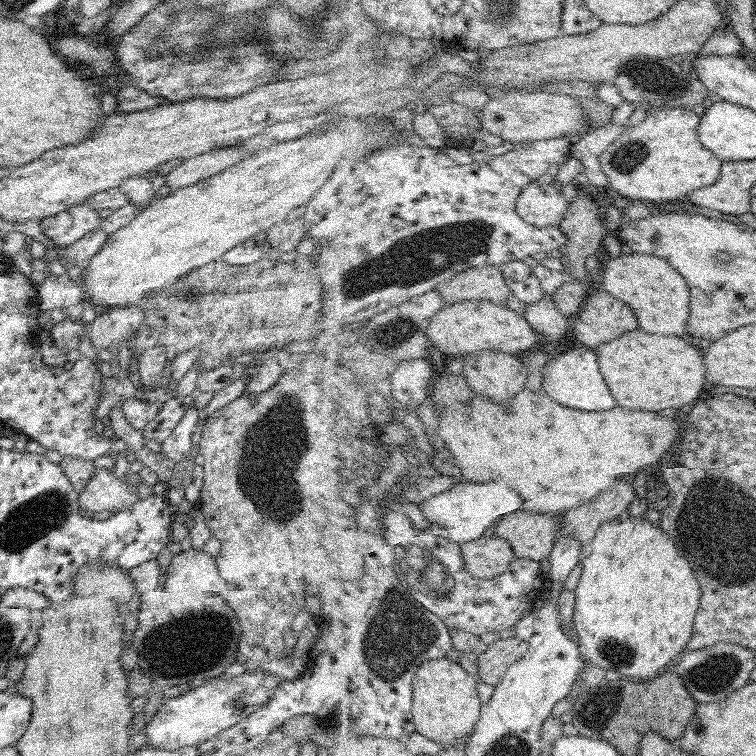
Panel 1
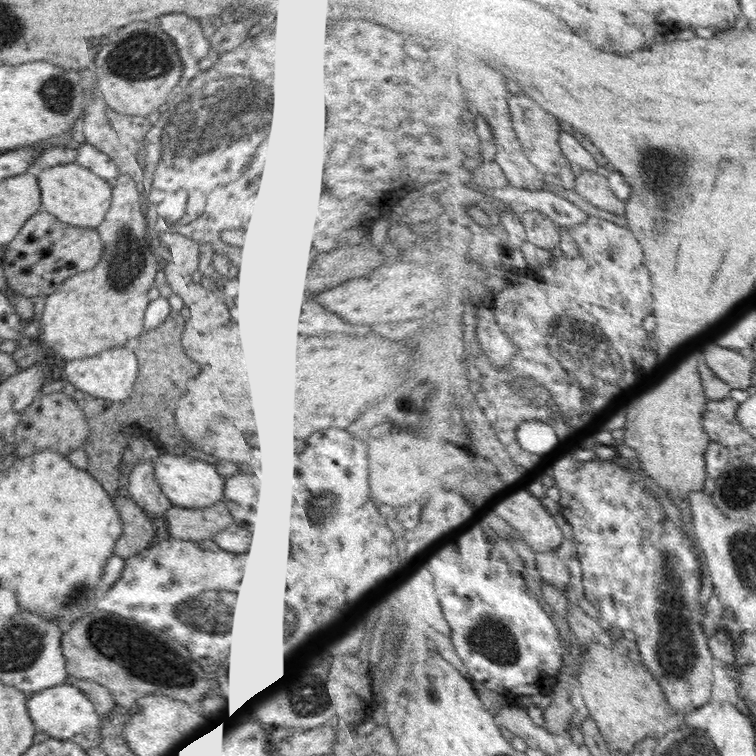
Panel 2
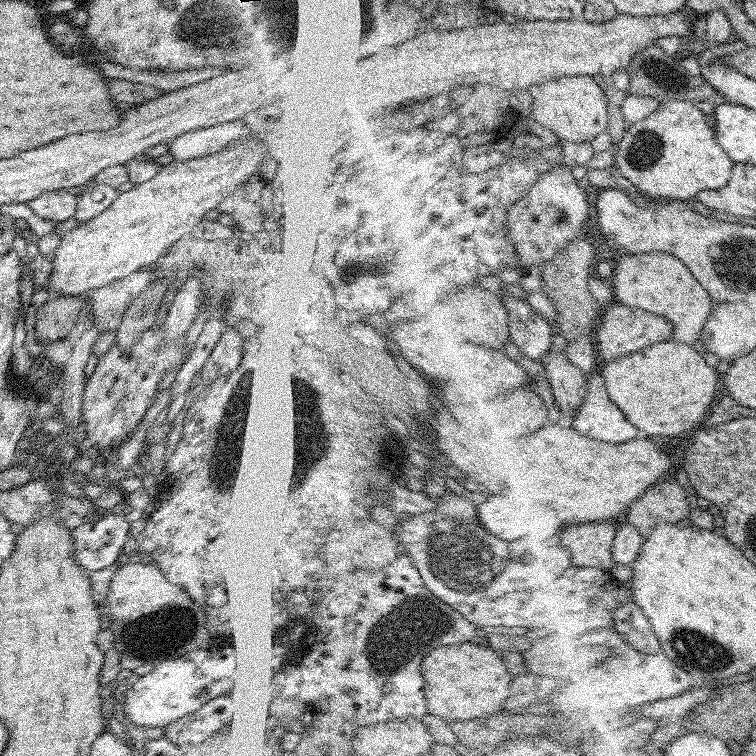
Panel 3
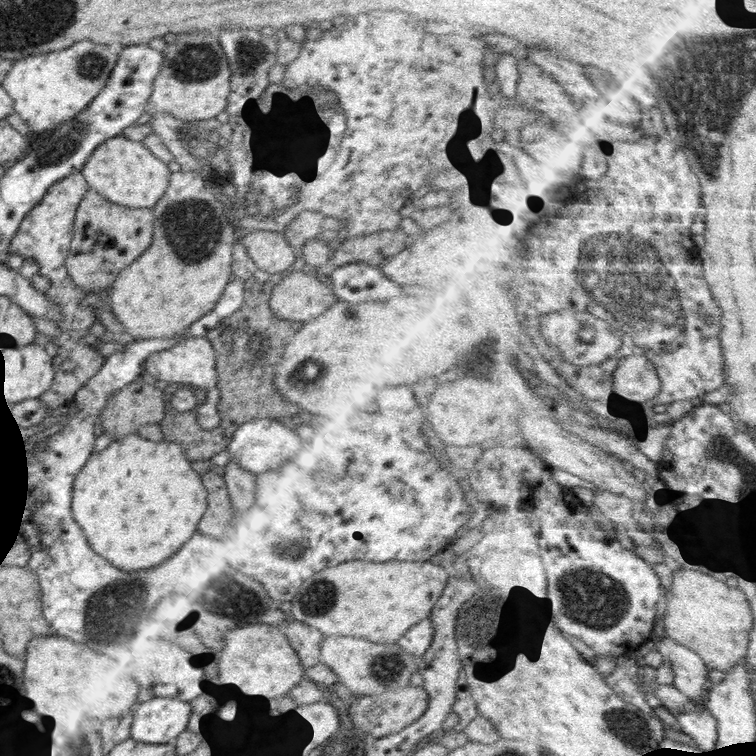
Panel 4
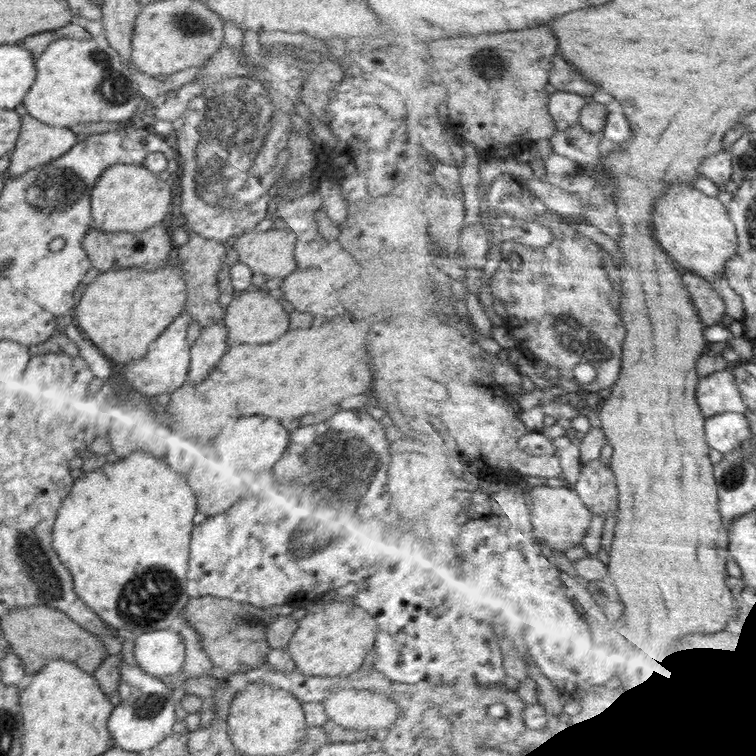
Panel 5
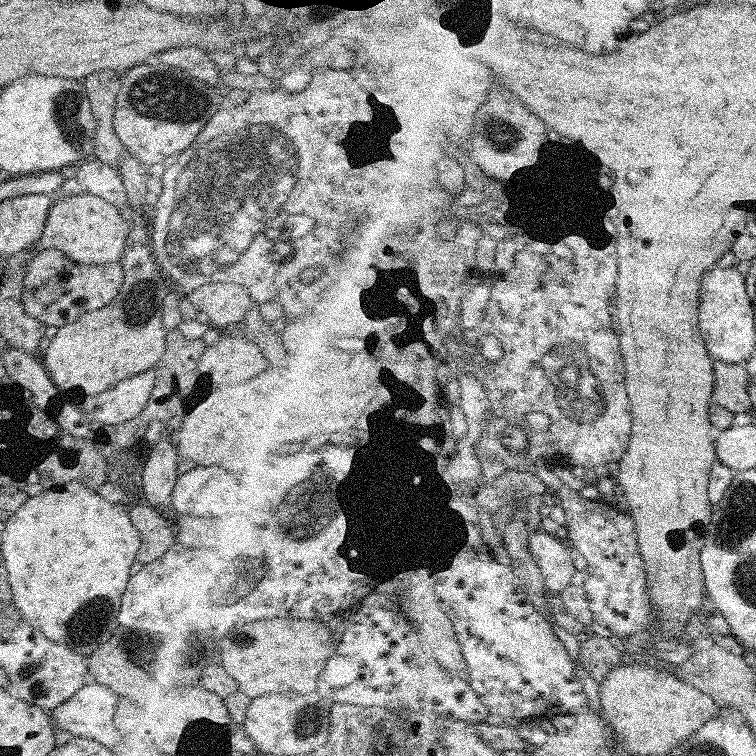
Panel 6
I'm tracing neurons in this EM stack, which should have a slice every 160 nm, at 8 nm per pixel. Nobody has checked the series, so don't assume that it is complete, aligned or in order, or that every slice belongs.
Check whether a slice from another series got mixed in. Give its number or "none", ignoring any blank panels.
none

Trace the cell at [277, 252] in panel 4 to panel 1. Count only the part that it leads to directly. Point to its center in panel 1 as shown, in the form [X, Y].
[486, 283]

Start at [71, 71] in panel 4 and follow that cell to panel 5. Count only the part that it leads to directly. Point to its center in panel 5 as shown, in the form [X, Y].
[77, 81]

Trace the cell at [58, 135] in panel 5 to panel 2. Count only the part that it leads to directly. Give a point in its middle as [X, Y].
[15, 199]

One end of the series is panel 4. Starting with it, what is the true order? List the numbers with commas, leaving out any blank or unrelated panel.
4, 2, 6, 5, 3, 1

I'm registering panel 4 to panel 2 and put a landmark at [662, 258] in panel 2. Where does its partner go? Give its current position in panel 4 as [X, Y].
[699, 160]

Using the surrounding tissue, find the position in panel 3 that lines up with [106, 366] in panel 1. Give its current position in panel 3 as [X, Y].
[83, 357]

